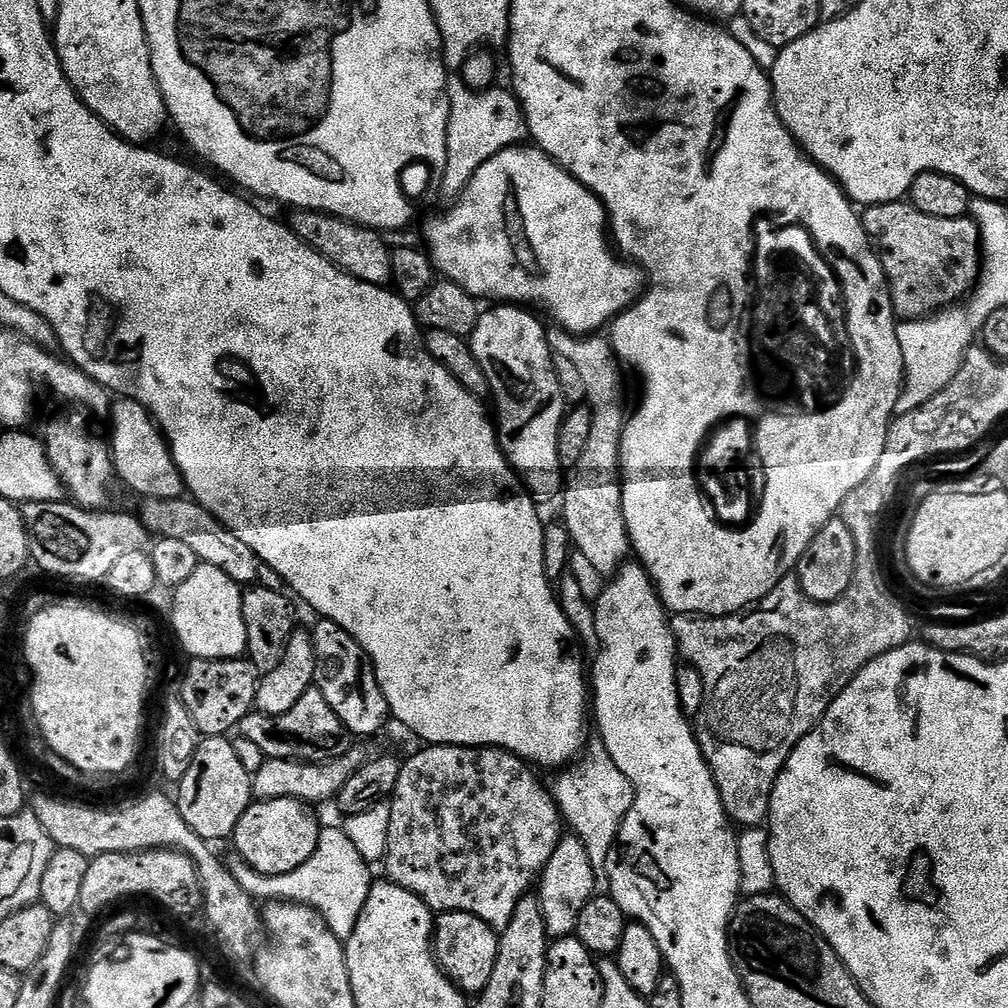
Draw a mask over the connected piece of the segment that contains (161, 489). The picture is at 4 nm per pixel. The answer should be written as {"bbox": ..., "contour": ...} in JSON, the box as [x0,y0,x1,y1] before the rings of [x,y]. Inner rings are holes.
{"bbox":[110,399,185,500],"contour":[[[117,399],[110,410],[114,432],[110,447],[113,471],[120,479],[143,499],[177,500],[185,493],[184,479],[177,470],[167,440],[159,431],[148,411],[136,400]]]}

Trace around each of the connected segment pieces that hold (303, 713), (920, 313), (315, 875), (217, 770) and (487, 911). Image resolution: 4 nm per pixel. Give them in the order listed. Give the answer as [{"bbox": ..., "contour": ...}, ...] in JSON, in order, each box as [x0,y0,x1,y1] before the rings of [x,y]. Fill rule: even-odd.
[{"bbox":[238,686,354,764],"contour":[[[315,686],[310,690],[306,690],[306,694],[302,694],[302,698],[298,698],[297,704],[290,710],[286,710],[286,714],[271,716],[255,710],[250,714],[246,714],[246,718],[242,718],[240,723],[238,735],[254,742],[261,748],[264,757],[270,760],[282,758],[283,760],[299,760],[310,764],[323,764],[326,760],[342,758],[354,747],[352,733],[340,721],[338,714],[334,714],[334,710],[330,710],[330,702],[326,702],[326,698],[322,698],[322,690]]]},{"bbox":[862,202,982,321],"contour":[[[911,202],[873,204],[862,212],[864,229],[888,280],[892,311],[901,321],[923,320],[946,308],[959,305],[975,289],[982,271],[980,227],[968,216],[962,218],[930,218]]]},{"bbox":[223,827,374,942],"contour":[[[321,827],[318,846],[314,850],[314,854],[310,854],[310,858],[306,858],[306,862],[302,862],[302,866],[298,866],[298,870],[290,870],[290,874],[267,876],[254,870],[240,857],[239,852],[235,850],[229,852],[229,856],[223,857],[224,865],[228,867],[230,874],[234,874],[238,886],[242,886],[242,890],[246,890],[246,894],[250,894],[260,902],[289,900],[292,904],[305,904],[318,914],[322,914],[322,918],[328,923],[330,930],[334,930],[334,934],[339,940],[347,942],[350,934],[354,934],[354,926],[358,926],[358,918],[362,914],[362,906],[366,906],[366,898],[372,889],[374,877],[372,877],[373,869],[362,858],[362,854],[358,854],[354,842],[350,842],[350,838],[346,838],[343,827]]]},{"bbox":[174,736,254,842],"contour":[[[228,736],[201,739],[198,750],[194,750],[194,762],[190,762],[190,770],[186,770],[186,778],[179,780],[178,788],[180,793],[175,793],[174,799],[182,818],[186,818],[186,826],[209,842],[235,837],[242,814],[254,803],[252,773],[243,768]]]},{"bbox":[382,744,566,930],"contour":[[[434,744],[421,747],[421,752],[413,754],[409,760],[405,759],[400,765],[398,774],[398,786],[392,791],[390,803],[390,838],[388,849],[382,861],[382,868],[388,871],[387,879],[393,884],[402,886],[418,898],[426,902],[426,906],[432,909],[433,913],[441,912],[465,912],[482,918],[492,928],[502,930],[510,926],[510,918],[514,918],[514,910],[520,905],[520,899],[529,895],[528,888],[537,883],[538,877],[544,867],[550,862],[550,854],[558,846],[566,832],[566,825],[560,815],[560,809],[556,807],[553,793],[548,792],[540,785],[540,780],[535,776],[533,769],[519,756],[508,752],[504,748],[462,748],[455,744]]]}]

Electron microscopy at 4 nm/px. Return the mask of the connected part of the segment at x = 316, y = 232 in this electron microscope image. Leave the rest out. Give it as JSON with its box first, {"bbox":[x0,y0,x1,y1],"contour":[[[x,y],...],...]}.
{"bbox":[290,212,392,285],"contour":[[[324,212],[291,213],[290,227],[293,234],[304,244],[310,245],[322,254],[338,270],[350,274],[367,284],[387,285],[392,278],[392,248],[385,237],[374,228],[361,228],[337,216],[328,216]]]}

